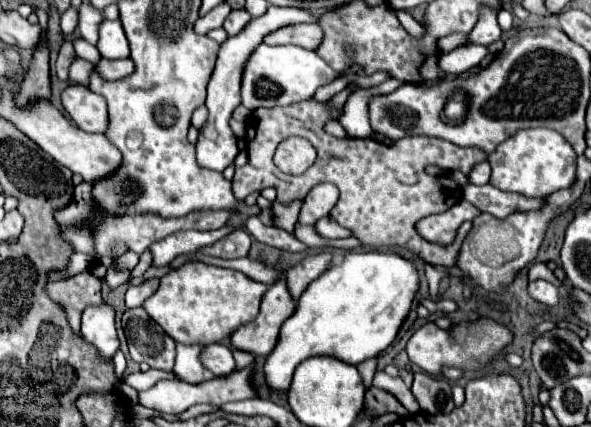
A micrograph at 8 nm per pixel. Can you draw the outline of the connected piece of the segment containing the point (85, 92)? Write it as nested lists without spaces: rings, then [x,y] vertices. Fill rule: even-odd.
[[[68,85],[62,95],[62,105],[70,119],[88,133],[104,133],[108,123],[106,101],[102,95],[90,91],[84,85]]]

